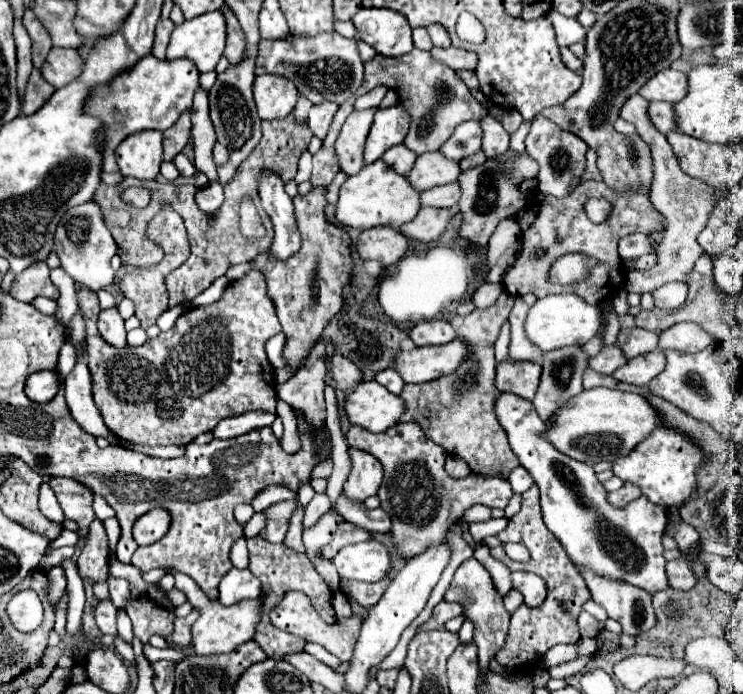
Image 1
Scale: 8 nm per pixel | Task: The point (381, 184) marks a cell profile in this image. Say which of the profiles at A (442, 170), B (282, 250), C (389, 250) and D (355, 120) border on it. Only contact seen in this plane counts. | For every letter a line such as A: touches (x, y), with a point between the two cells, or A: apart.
A: touches (411, 184)
B: apart
C: touches (380, 225)
D: touches (357, 172)

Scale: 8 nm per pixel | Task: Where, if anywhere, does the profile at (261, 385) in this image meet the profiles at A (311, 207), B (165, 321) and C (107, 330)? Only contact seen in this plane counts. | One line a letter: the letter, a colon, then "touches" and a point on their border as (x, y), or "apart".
A: touches (269, 297)
B: touches (175, 321)
C: touches (103, 338)

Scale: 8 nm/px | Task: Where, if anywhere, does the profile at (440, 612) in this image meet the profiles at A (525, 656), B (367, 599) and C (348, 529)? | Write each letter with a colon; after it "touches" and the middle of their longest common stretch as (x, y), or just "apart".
A: apart
B: apart
C: apart

